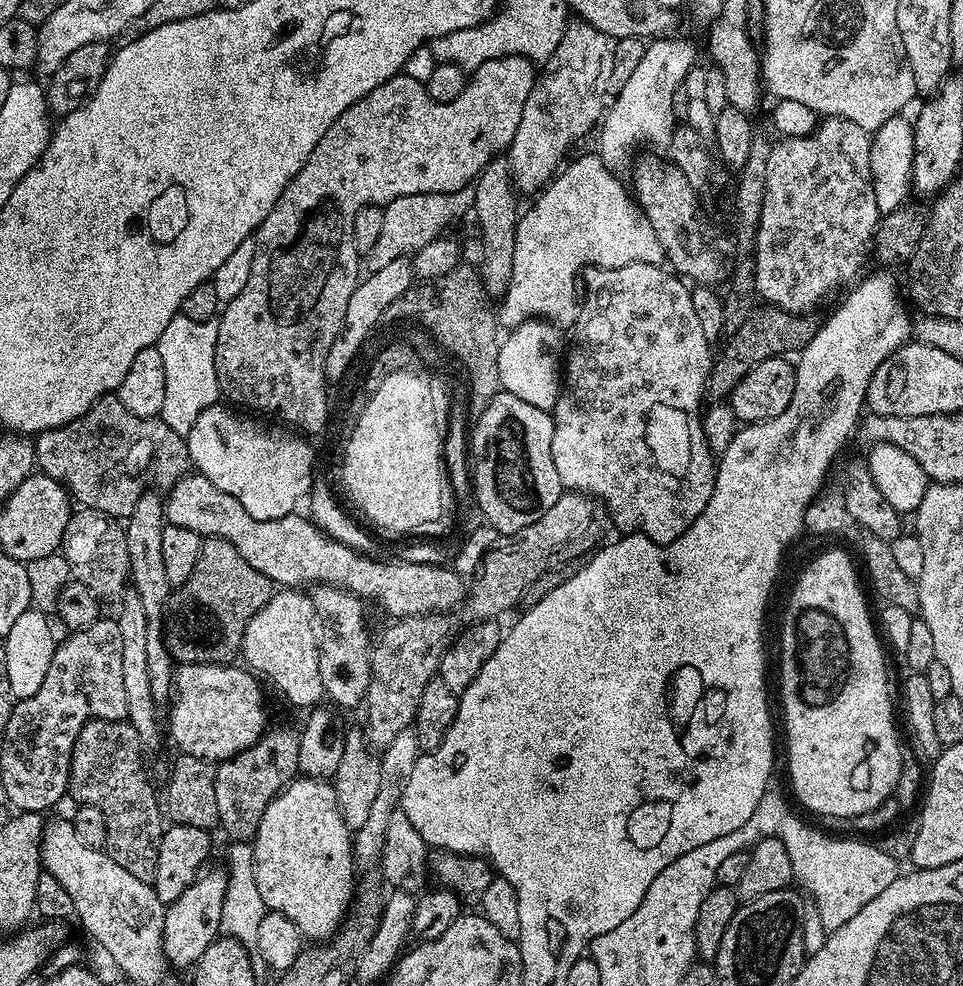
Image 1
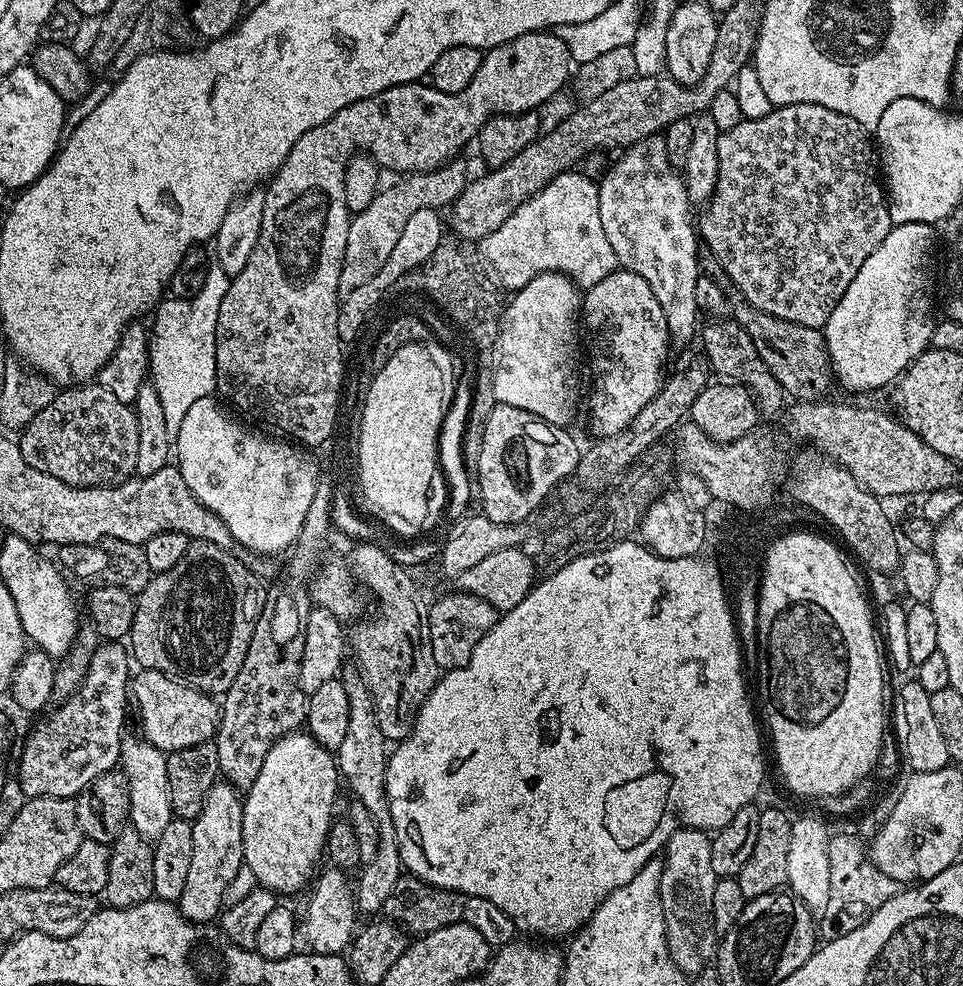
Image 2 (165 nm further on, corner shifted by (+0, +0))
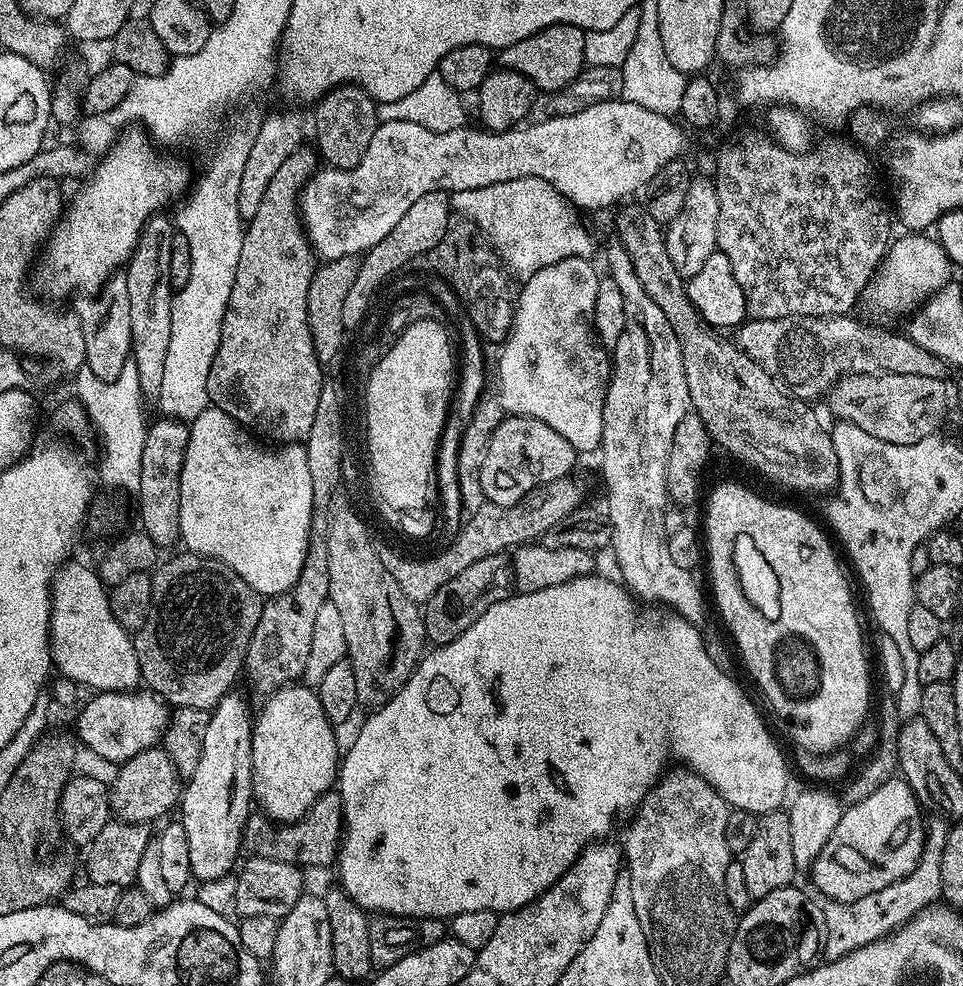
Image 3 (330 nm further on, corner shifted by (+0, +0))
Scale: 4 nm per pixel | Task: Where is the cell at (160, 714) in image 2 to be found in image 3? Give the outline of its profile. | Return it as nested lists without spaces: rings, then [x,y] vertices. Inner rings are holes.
[[[147,690],[96,692],[86,700],[76,720],[75,739],[81,745],[84,743],[94,755],[109,760],[113,766],[125,764],[140,752],[161,743],[164,729],[168,727],[170,708],[159,696]]]

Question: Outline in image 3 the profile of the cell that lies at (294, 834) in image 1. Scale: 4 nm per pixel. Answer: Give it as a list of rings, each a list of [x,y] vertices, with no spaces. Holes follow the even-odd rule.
[[[297,682],[287,688],[277,688],[265,700],[268,701],[265,702],[264,709],[258,712],[252,726],[252,794],[258,808],[260,804],[259,811],[267,816],[269,820],[273,822],[300,820],[306,814],[306,810],[310,810],[310,806],[314,806],[314,802],[337,783],[338,752],[336,756],[336,736],[332,733],[335,732],[334,725],[326,718],[326,714],[322,710],[322,702],[319,701],[317,693],[303,683]]]

